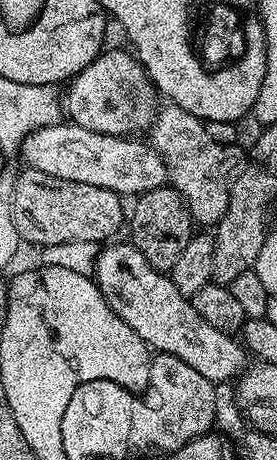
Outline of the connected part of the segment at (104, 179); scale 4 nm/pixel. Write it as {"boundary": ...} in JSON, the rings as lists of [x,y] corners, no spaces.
{"boundary":[[[60,121],[26,135],[23,138],[21,156],[23,155],[27,167],[37,169],[41,173],[49,173],[49,177],[61,177],[61,181],[77,181],[81,185],[97,185],[120,197],[138,197],[168,182],[165,161],[155,152],[154,147],[146,142],[138,143],[139,141],[135,137],[93,133],[84,127],[78,127],[76,123]]]}

